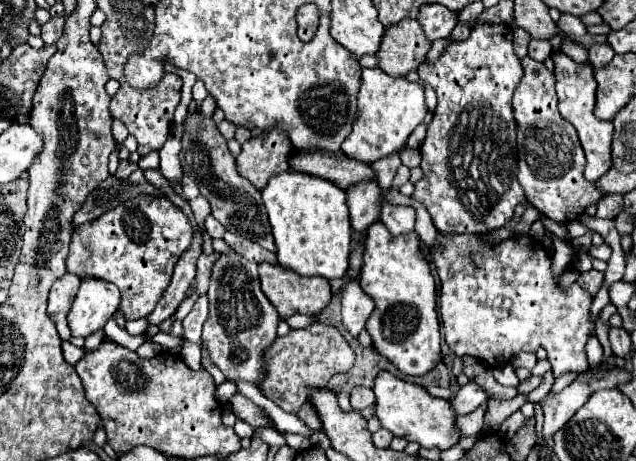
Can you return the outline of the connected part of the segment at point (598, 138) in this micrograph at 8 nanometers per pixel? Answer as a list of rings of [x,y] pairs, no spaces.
[[[553,52],[551,60],[555,62],[555,80],[557,80],[557,96],[559,96],[559,112],[561,116],[571,122],[579,134],[581,146],[587,156],[585,166],[585,178],[587,180],[599,180],[609,168],[611,168],[611,138],[613,138],[613,124],[603,122],[595,118],[593,106],[595,106],[595,88],[597,82],[593,78],[593,68],[583,62],[577,64],[563,52]]]

